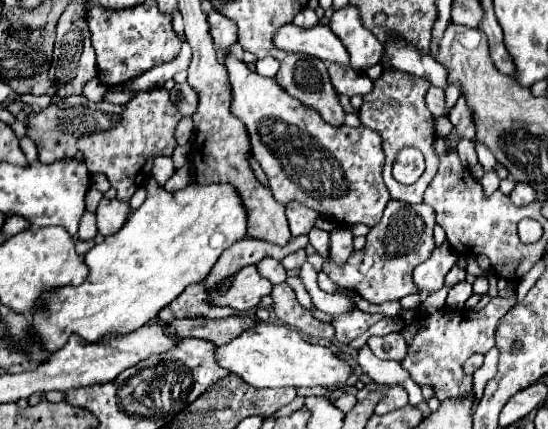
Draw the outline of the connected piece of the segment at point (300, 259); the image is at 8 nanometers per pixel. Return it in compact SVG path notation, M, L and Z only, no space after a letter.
M300 249L300 251L296 251L296 253L286 255L280 263L284 265L284 269L286 269L286 271L294 271L294 269L298 269L304 261L306 261L306 251L304 251L304 249Z

